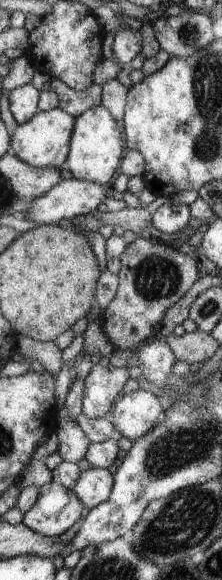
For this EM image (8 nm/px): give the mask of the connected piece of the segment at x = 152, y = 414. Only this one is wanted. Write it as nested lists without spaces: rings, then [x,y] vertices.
[[[140,388],[116,400],[110,414],[113,417],[112,423],[118,431],[118,436],[124,436],[135,441],[159,423],[158,417],[162,415],[162,411],[164,410],[165,405],[159,397]]]

